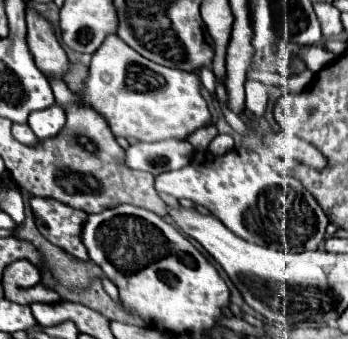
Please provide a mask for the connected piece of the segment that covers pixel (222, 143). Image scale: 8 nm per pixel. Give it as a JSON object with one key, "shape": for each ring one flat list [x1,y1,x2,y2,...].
{"shape":[[217,135,211,143,209,143,209,151,213,155,223,155,227,151,233,149,233,137,231,135]]}

